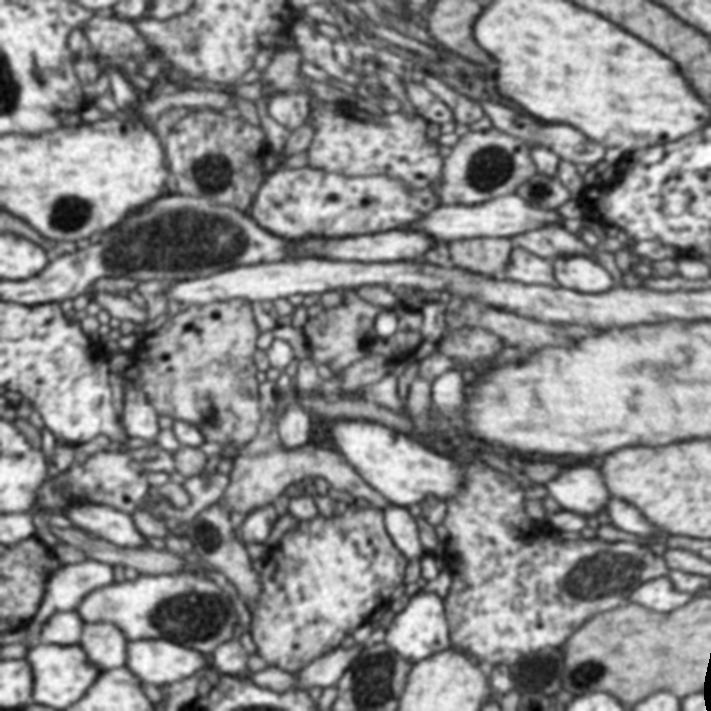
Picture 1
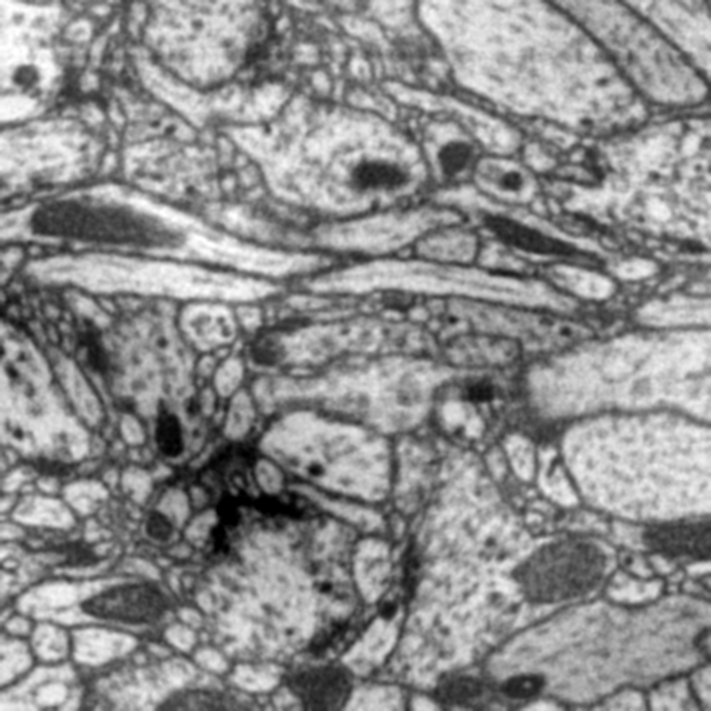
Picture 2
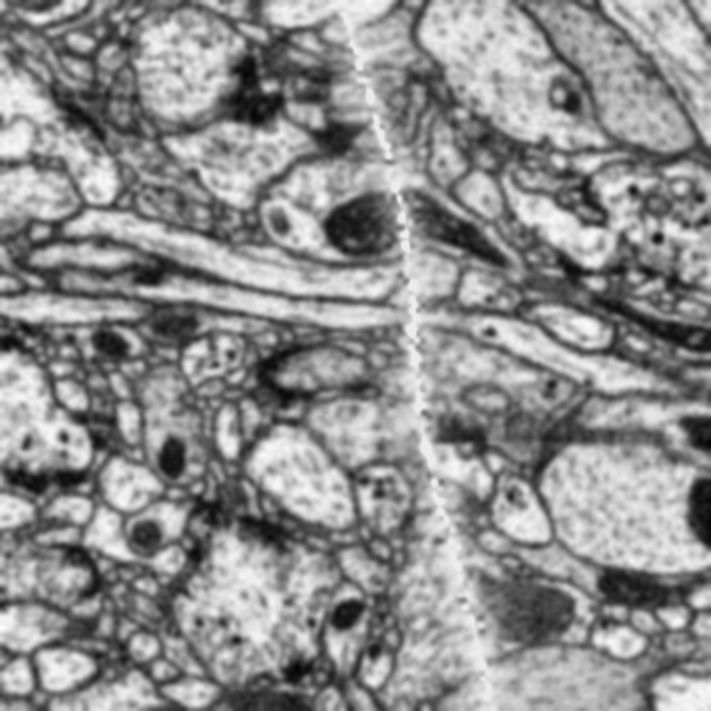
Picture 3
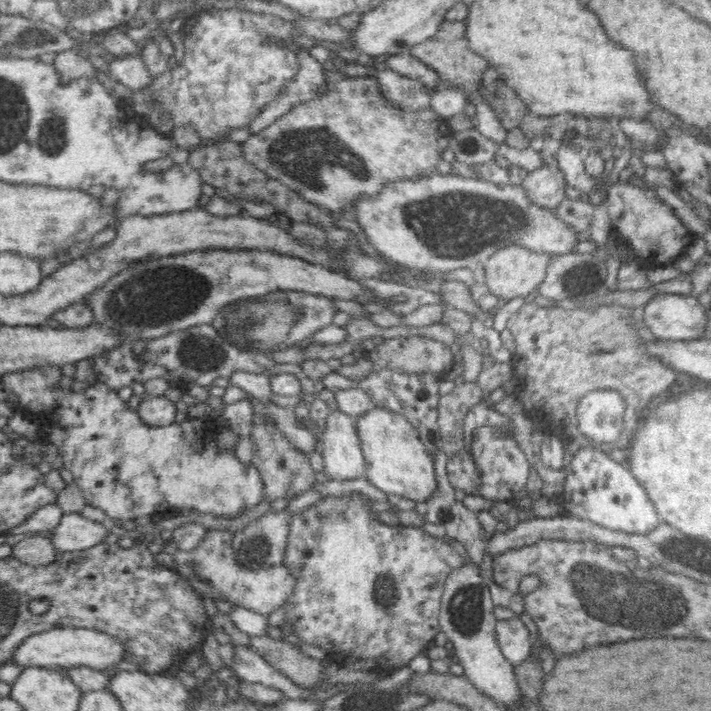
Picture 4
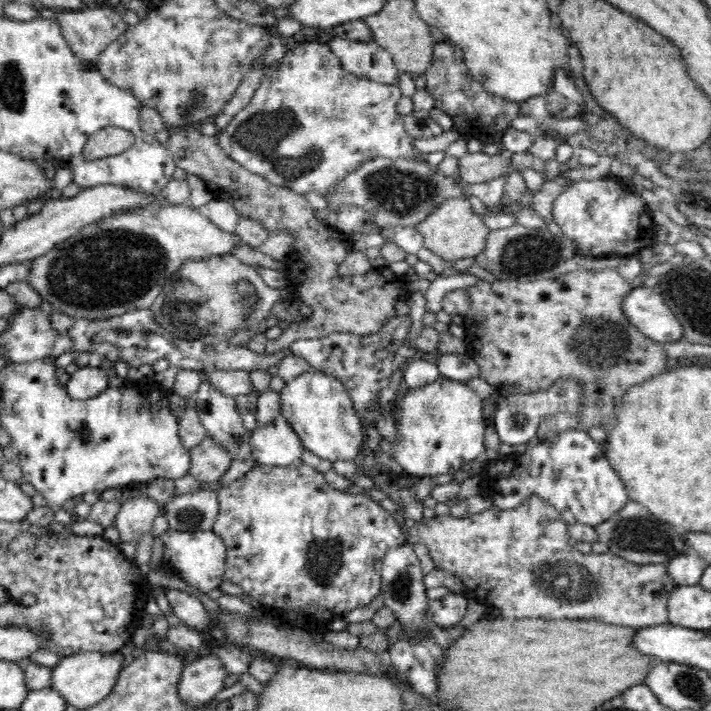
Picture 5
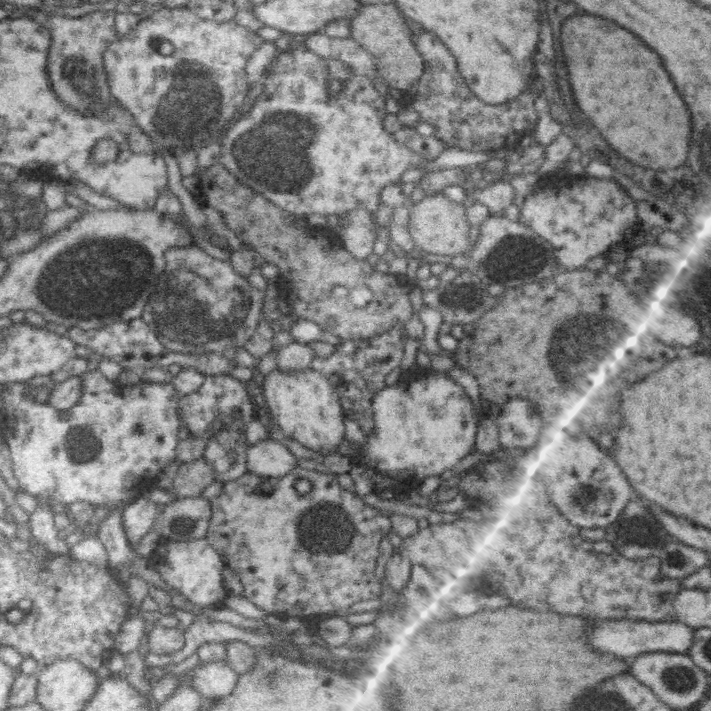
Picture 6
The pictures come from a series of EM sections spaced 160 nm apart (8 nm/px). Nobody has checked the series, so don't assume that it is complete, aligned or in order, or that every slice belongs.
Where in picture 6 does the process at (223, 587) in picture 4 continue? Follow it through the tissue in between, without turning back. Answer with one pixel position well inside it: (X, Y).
(196, 569)

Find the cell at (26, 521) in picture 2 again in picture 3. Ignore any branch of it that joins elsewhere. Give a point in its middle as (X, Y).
(3, 511)

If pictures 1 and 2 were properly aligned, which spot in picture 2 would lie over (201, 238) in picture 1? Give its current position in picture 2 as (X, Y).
(148, 226)

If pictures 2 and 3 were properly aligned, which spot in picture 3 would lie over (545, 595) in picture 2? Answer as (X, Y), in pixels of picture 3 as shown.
(522, 632)

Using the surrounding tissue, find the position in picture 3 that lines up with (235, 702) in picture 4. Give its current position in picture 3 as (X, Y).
(122, 669)

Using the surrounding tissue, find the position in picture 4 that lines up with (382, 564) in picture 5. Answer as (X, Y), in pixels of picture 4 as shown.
(445, 591)

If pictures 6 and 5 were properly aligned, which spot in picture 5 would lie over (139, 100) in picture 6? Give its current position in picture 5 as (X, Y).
(143, 95)

